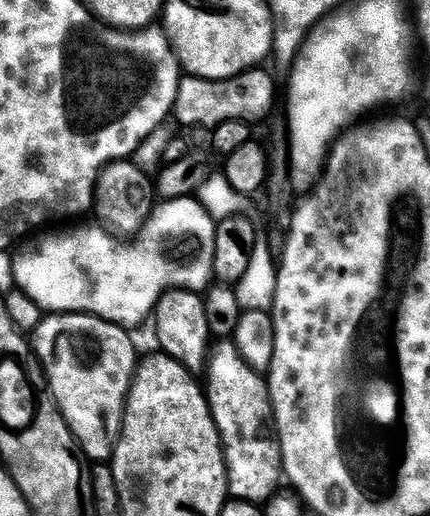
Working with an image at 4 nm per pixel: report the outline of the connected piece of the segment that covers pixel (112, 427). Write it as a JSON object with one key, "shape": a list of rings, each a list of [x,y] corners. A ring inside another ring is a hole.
{"shape":[[[67,312],[49,313],[34,331],[34,354],[38,362],[40,358],[44,365],[44,374],[52,389],[51,401],[76,437],[83,457],[92,464],[104,464],[111,459],[116,439],[120,437],[120,426],[124,423],[124,401],[128,399],[128,387],[132,384],[132,376],[138,365],[136,346],[128,334],[131,333],[125,327],[94,314]]]}

